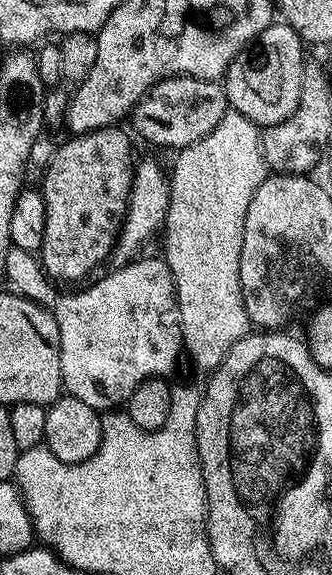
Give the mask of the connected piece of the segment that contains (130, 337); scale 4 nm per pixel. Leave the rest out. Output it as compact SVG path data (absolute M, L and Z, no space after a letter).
M138 258L121 265L78 294L66 294L52 306L60 330L63 389L92 409L106 412L123 405L144 380L167 377L182 352L184 327L179 320L174 277L165 259Z

